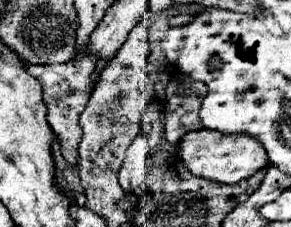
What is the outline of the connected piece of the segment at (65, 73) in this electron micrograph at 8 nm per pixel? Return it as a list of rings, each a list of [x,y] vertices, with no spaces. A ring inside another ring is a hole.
[[[77,56],[69,64],[51,64],[51,66],[27,66],[27,72],[41,82],[43,88],[43,102],[47,106],[47,122],[55,134],[61,138],[61,152],[71,162],[77,164],[77,138],[81,138],[79,128],[79,114],[89,100],[89,94],[95,86],[91,80],[91,72],[95,66],[95,58],[81,58]]]

